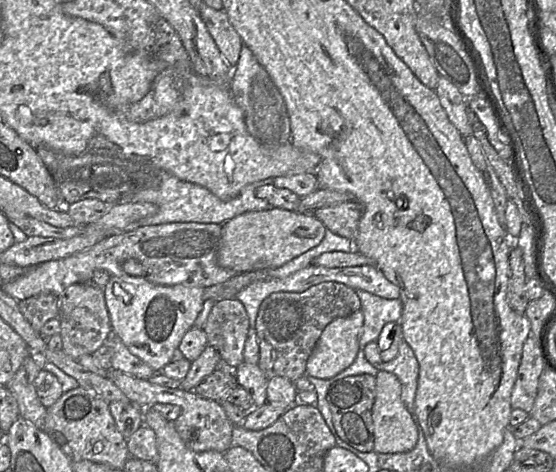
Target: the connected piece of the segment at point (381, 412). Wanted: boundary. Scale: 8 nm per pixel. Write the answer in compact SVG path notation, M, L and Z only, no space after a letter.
M384 370L379 371L375 379L376 393L372 408L374 430L373 451L377 454L409 452L417 444L418 430L411 414L402 401L401 383L394 374Z

